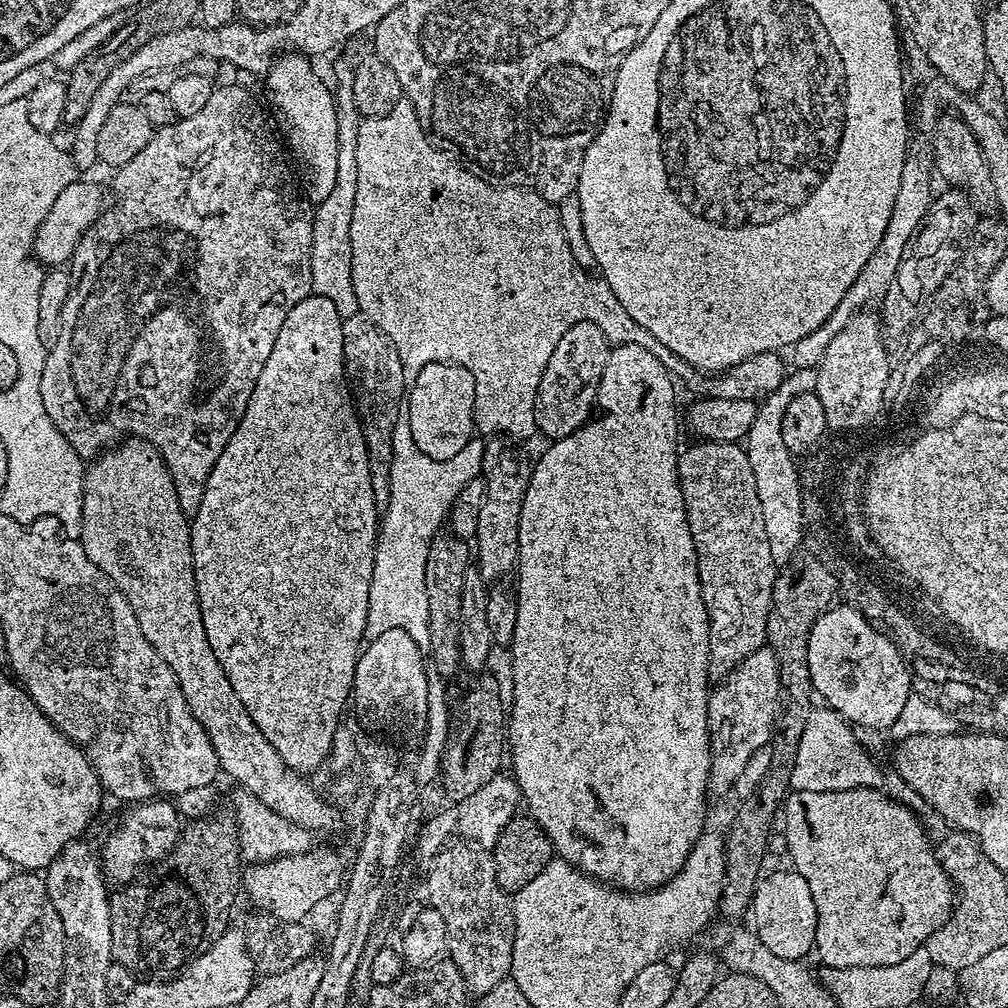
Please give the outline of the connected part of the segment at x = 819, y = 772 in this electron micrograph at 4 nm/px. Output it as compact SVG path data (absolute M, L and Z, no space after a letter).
M827 706L813 707L806 722L806 730L802 730L802 742L798 742L798 754L794 758L790 784L795 791L837 792L855 788L880 790L883 774L884 768L858 744L844 717Z

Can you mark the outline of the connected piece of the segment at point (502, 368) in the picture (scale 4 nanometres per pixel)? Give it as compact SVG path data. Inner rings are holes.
M401 98L385 116L364 118L358 130L358 190L354 194L354 210L350 218L350 250L352 251L352 277L354 278L354 294L358 294L360 312L371 318L374 326L382 330L382 334L391 342L399 367L405 373L415 374L427 363L460 364L474 376L473 418L475 431L484 438L507 438L509 441L528 440L537 435L536 427L536 395L538 382L542 382L542 370L546 370L546 362L550 362L550 354L554 354L554 346L562 339L562 334L570 330L578 322L594 322L604 331L609 345L625 344L626 346L642 346L642 350L652 348L658 338L638 326L630 314L614 298L610 286L599 275L591 276L576 265L576 256L568 245L568 236L560 225L560 211L557 205L546 202L538 194L525 188L509 188L498 184L488 184L475 171L455 164L447 151L439 152L435 148L427 132L420 124L420 119L407 98Z

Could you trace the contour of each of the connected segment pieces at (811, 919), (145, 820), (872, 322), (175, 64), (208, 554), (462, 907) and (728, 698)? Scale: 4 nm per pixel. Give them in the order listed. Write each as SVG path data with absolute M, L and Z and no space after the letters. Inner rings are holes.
M795 870L787 871L772 872L757 883L756 893L752 895L751 923L766 950L778 954L778 958L803 961L804 955L811 953L816 946L814 894L810 894L810 886L806 886L806 878L802 878L802 874Z
M153 798L140 803L132 808L120 820L120 825L108 836L104 844L104 860L102 856L102 871L109 881L116 886L130 884L131 871L127 868L130 863L141 865L153 860L153 856L161 856L172 851L172 847L180 841L182 823L176 808L168 798ZM116 862L121 862L120 868L116 868Z
M861 310L846 328L838 333L834 342L830 342L830 346L826 346L826 354L822 354L820 364L815 369L816 386L814 391L818 402L822 402L822 411L826 414L829 429L836 434L852 434L857 430L864 430L860 428L866 427L884 408L883 390L890 367L890 354L887 354L883 342L880 341L881 321L877 317L876 321L870 313L871 311Z
M231 22L220 29L209 29L203 26L189 26L174 30L174 34L162 34L149 40L145 40L122 66L117 66L115 70L110 70L110 74L102 81L102 86L94 90L94 98L86 106L82 118L75 125L76 137L72 140L70 155L73 164L77 169L84 170L91 164L97 163L96 143L98 133L106 123L106 117L115 104L121 103L124 91L131 86L135 80L140 80L144 75L152 76L155 72L168 72L171 68L183 69L186 62L190 62L199 56L209 56L217 62L225 60L228 64L233 64L236 68L241 68L244 72L267 73L274 63L274 57L281 51L280 44L276 41L276 36L272 30L257 30L251 24L243 22Z
M315 294L302 298L302 302L298 302L290 314L286 314L286 322L282 322L282 330L278 330L278 338L274 338L274 350L270 350L270 358L266 358L266 366L262 366L262 374L258 374L254 394L250 394L250 402L246 402L246 414L242 414L234 434L230 434L226 450L218 454L218 462L214 462L214 470L210 470L210 478L206 482L206 494L202 494L202 506L198 506L198 514L190 520L194 582L202 626L206 630L210 650L214 650L214 658L218 658L226 678L230 678L234 694L242 698L246 714L254 718L254 726L266 734L270 746L274 746L282 762L299 774L308 774L306 772L312 772L315 768L323 769L324 760L330 754L335 730L342 724L340 715L344 707L349 707L354 670L366 640L364 631L368 625L370 582L376 557L376 499L370 482L370 460L364 429L360 426L357 409L346 391L342 354L343 325L344 321L338 310L334 310L334 305Z
M468 842L456 843L449 843L431 857L424 888L428 891L427 903L446 922L447 959L458 966L469 997L479 998L490 994L498 982L509 979L514 930L512 901L509 893L498 886L491 851Z
M762 647L729 672L708 694L708 791L714 797L733 791L738 774L754 750L769 747L776 707L780 704L780 664L769 648Z

